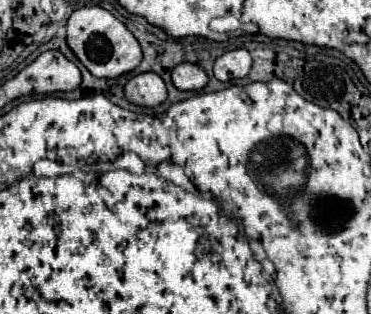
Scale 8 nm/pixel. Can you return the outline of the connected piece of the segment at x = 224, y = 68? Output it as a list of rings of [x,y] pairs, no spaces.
[[[233,49],[223,53],[215,61],[215,77],[219,81],[231,81],[231,79],[241,79],[249,73],[251,69],[251,53],[247,49]]]

